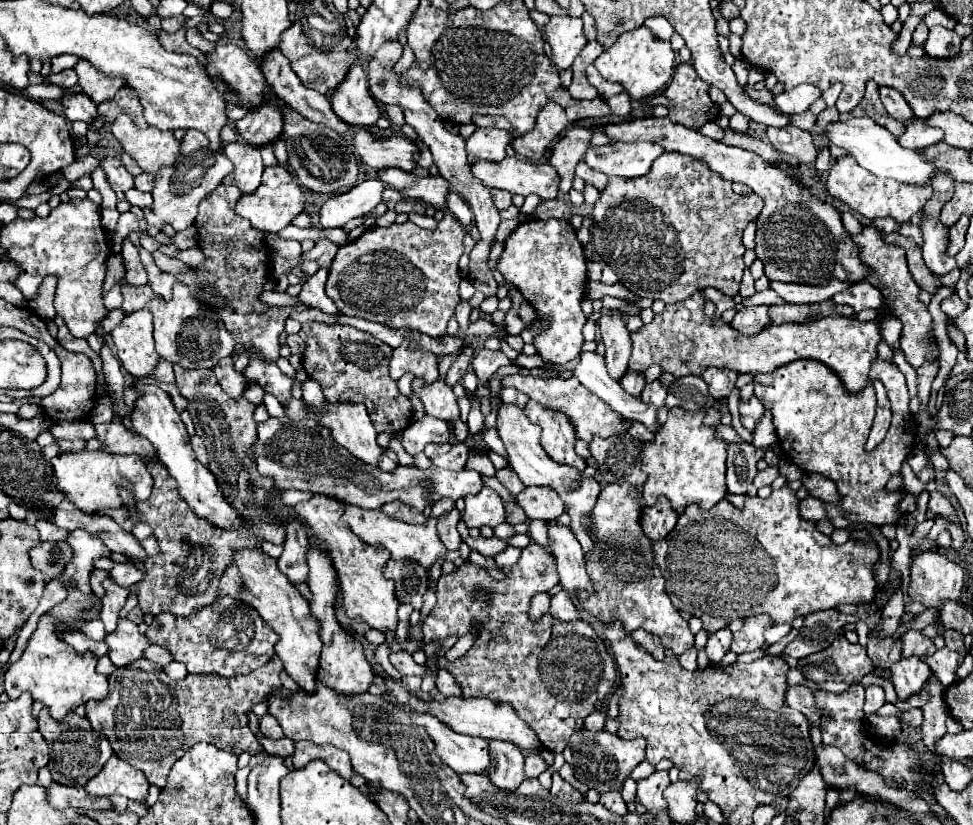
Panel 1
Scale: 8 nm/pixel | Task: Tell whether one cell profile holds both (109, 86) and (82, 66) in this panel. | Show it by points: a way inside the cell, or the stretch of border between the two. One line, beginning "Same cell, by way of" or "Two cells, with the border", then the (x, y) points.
Same cell, by way of (94, 82)

